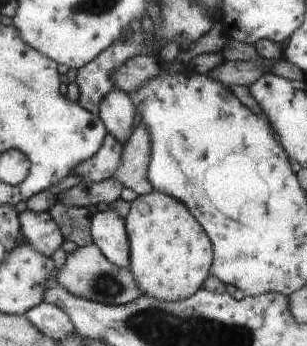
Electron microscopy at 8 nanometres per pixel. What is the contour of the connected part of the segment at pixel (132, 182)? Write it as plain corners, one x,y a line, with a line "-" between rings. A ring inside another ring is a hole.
138,123
133,138
125,145
125,156
122,167
114,178
124,182
125,187
138,193
149,194
153,185
147,178
149,161
151,160
151,143
148,130
143,123

